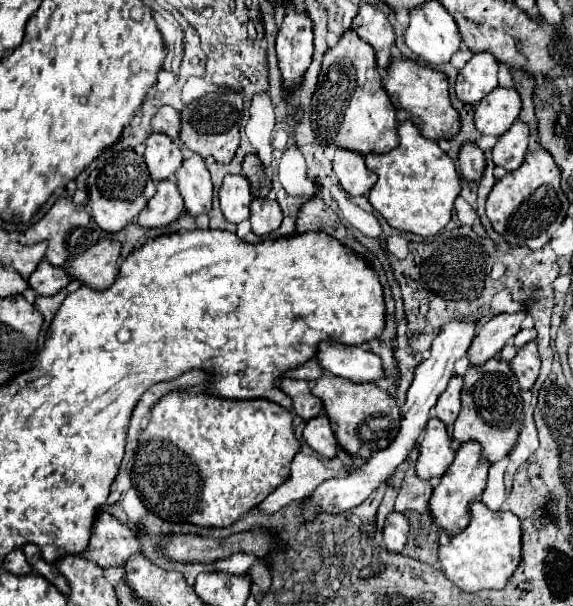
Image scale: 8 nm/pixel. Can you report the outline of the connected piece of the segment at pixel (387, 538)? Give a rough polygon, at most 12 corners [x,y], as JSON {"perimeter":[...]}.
{"perimeter":[[392,512],[384,522],[384,544],[400,552],[410,524],[404,514]]}

